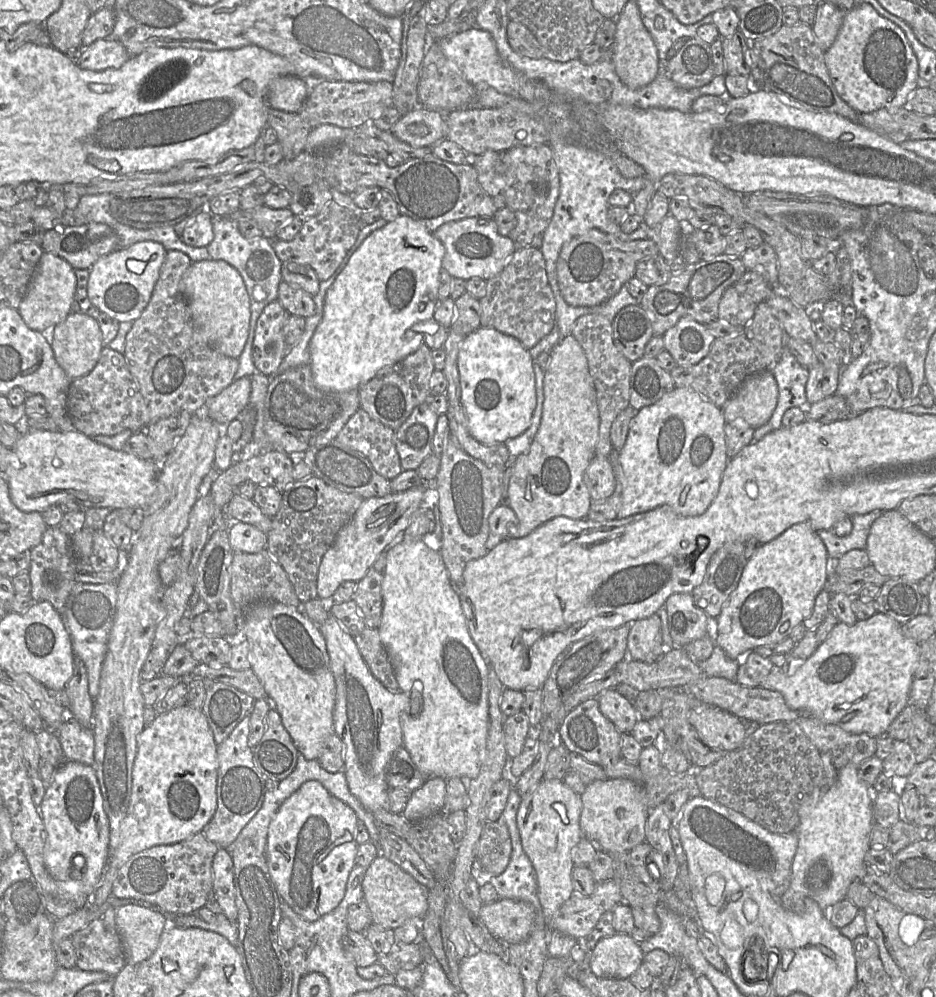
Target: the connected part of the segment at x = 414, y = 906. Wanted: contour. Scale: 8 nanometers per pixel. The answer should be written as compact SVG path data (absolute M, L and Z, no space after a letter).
M379 855L367 868L363 883L363 899L371 911L372 924L396 929L409 920L418 920L428 909L427 889L400 866Z

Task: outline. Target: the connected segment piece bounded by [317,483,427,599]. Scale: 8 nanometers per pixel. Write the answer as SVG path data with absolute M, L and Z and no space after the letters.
M426 483L403 492L363 500L352 518L341 528L334 542L324 554L317 577L318 599L331 598L345 581L357 583L373 567L379 555L400 538L413 514L421 508Z

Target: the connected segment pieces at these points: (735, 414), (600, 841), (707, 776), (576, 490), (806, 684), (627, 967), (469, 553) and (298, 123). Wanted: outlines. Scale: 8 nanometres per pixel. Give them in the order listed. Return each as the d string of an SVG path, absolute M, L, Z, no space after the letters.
M768 370L748 376L722 407L726 423L757 429L771 418L777 405L777 383Z
M623 778L595 780L587 784L580 795L582 836L594 843L599 850L609 854L629 852L646 840L646 823L650 811L639 784Z
M796 722L760 725L754 733L747 736L740 748L728 752L714 764L696 769L695 777L703 797L741 813L775 834L794 832L799 823L800 807L816 790L826 785L820 752Z
M572 335L566 336L550 352L550 360L544 371L544 403L540 427L529 450L518 456L513 466L509 497L510 508L517 516L517 525L510 526L509 538L525 537L555 517L564 516L573 520L587 517L592 500L584 481L584 474L596 456L599 425L596 390L586 355Z
M876 612L867 620L857 621L854 625L839 621L827 639L812 656L795 669L793 675L787 675L781 667L774 666L759 687L780 692L786 704L793 710L824 723L836 724L847 732L866 733L877 738L888 732L892 722L909 705L920 644L903 634L902 624L881 612Z
M627 934L600 940L590 953L589 968L600 978L628 979L643 963L640 945Z
M450 435L441 454L441 465L435 479L438 506L442 522L442 540L439 551L448 570L451 584L458 594L463 585L463 572L473 560L484 557L488 550L489 517L500 505L505 468L488 466L469 456Z
M269 106L267 124L275 129L286 160L305 151L305 143L313 129L298 112L288 113Z

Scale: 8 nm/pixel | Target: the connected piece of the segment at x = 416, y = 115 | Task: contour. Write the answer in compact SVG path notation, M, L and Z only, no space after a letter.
M420 108L402 115L390 131L411 146L433 147L446 139L447 126L444 113Z

